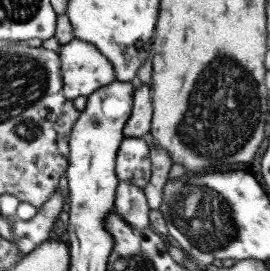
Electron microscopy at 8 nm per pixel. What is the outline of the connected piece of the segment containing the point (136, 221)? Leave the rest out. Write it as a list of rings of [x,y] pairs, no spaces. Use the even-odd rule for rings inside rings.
[[[119,180],[115,190],[114,210],[134,228],[151,227],[150,207],[144,188],[126,180]]]

